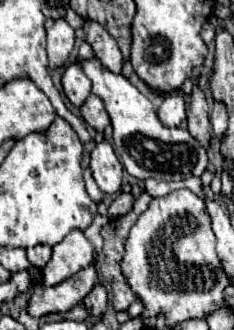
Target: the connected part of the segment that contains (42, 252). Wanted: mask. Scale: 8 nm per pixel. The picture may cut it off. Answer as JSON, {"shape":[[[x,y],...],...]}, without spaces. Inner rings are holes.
{"shape":[[[39,244],[39,246],[33,246],[33,248],[27,248],[27,258],[29,258],[29,262],[33,266],[43,268],[49,262],[49,258],[51,258],[51,246]]]}

